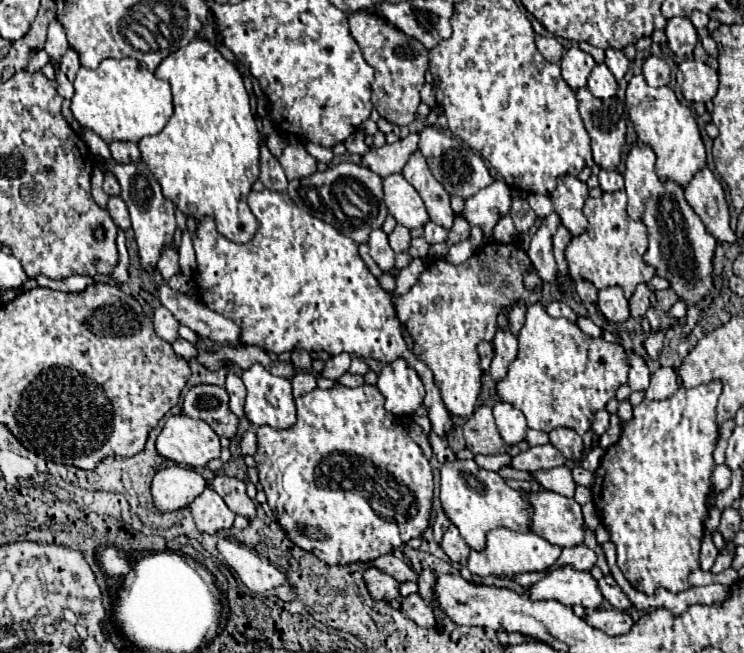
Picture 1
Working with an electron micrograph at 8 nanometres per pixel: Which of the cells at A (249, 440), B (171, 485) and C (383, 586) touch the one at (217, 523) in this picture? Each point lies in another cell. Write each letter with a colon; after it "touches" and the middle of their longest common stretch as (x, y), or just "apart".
A: apart
B: touches (198, 495)
C: apart

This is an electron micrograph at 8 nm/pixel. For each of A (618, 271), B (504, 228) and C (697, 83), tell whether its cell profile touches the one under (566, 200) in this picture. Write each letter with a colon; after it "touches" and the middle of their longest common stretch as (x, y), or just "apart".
A: touches (585, 217)
B: apart
C: apart

